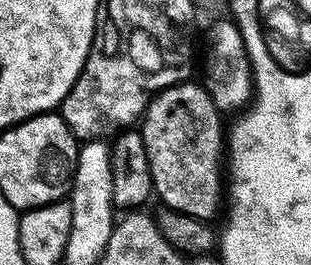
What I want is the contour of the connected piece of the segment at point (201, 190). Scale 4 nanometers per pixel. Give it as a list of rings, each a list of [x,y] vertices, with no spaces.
[[[183,81],[181,83],[175,83],[173,87],[165,87],[162,91],[159,91],[153,99],[150,100],[149,105],[146,107],[146,111],[142,114],[140,120],[140,130],[142,132],[142,140],[144,141],[144,153],[148,153],[148,169],[150,170],[150,176],[152,177],[152,185],[154,186],[153,194],[159,195],[162,198],[160,201],[163,208],[170,208],[174,211],[179,211],[180,214],[187,214],[189,218],[198,218],[205,221],[212,220],[214,214],[218,211],[218,193],[223,192],[224,183],[222,183],[218,177],[218,167],[220,171],[220,162],[223,160],[224,153],[224,123],[222,127],[223,116],[220,114],[220,110],[217,105],[212,101],[212,97],[206,92],[201,82],[198,81]]]

